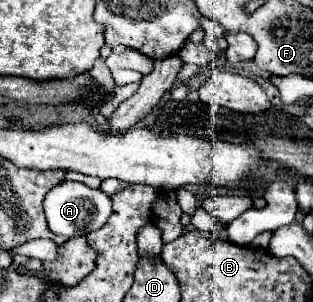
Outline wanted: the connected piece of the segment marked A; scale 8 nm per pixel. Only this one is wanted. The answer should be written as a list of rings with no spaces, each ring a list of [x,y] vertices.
[[[62,182],[46,194],[44,212],[46,212],[48,226],[54,234],[74,238],[74,236],[86,236],[86,234],[102,228],[102,224],[106,224],[106,218],[110,216],[112,208],[110,208],[110,198],[102,190],[92,190],[80,182]]]

